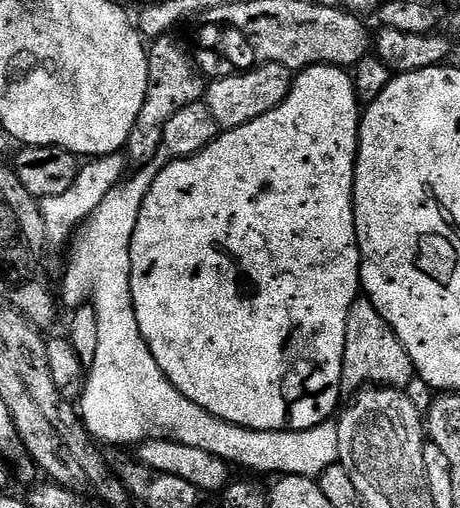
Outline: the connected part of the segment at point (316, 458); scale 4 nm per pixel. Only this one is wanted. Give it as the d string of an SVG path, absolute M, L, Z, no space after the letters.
M158 157L151 163L147 163L136 168L137 171L133 176L122 178L121 182L116 187L111 189L111 193L107 193L107 197L103 199L99 205L99 209L95 209L95 213L91 213L89 218L77 229L75 236L72 238L73 252L69 255L69 271L67 273L67 295L71 299L81 299L77 301L85 301L90 295L91 305L96 309L99 319L99 350L95 355L95 361L91 364L88 370L85 381L85 392L81 394L79 400L79 410L81 412L81 420L85 422L85 428L93 434L94 440L98 444L106 445L113 449L129 449L134 445L145 443L149 439L169 439L172 443L182 443L185 446L190 446L194 449L201 449L205 453L214 455L215 457L224 460L227 464L236 467L246 467L246 472L257 473L253 471L266 471L272 477L284 477L286 475L308 475L310 477L320 477L322 473L328 471L331 467L338 466L341 457L341 446L339 445L339 426L336 422L330 421L321 423L315 429L307 429L306 431L256 431L255 429L247 429L235 425L231 421L223 421L223 417L215 417L215 413L207 413L207 409L203 409L203 405L195 405L195 401L191 401L187 397L183 397L183 393L179 393L179 389L175 389L175 385L171 385L171 381L163 373L163 369L159 369L159 365L155 361L155 357L151 353L151 349L147 345L147 341L143 337L143 333L139 329L139 321L135 313L135 305L133 304L133 285L131 277L131 241L135 233L135 225L139 221L139 213L143 201L147 197L147 193L151 189L151 185L156 181L157 174L164 169L166 160Z

